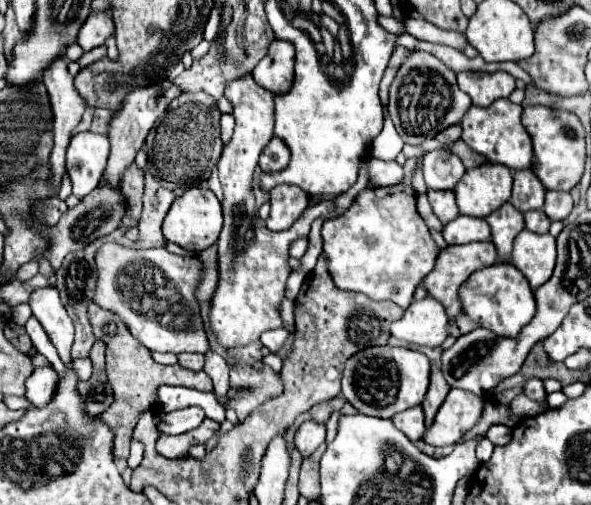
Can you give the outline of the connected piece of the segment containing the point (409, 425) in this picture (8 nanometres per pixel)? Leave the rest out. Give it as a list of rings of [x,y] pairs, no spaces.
[[[412,406],[410,410],[404,410],[402,414],[394,414],[392,422],[412,442],[420,440],[422,434],[424,434],[424,412],[422,412],[422,406]]]

